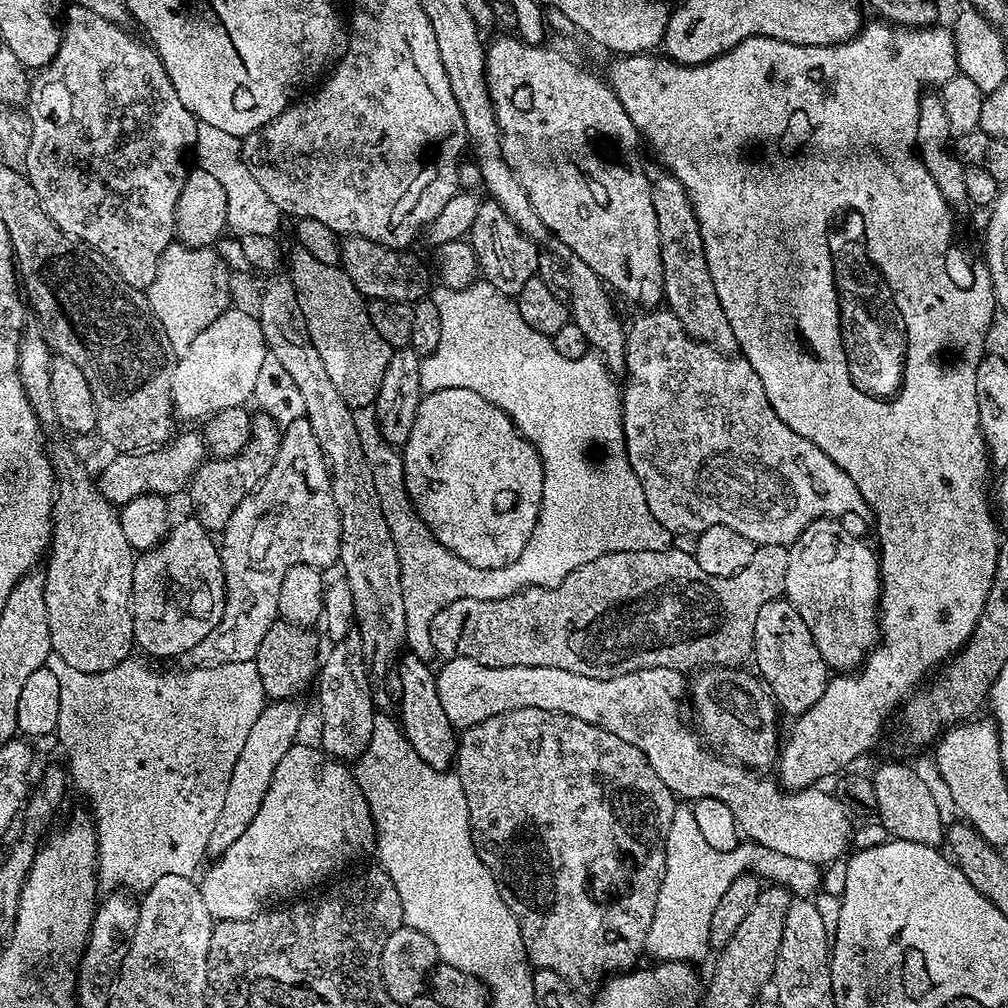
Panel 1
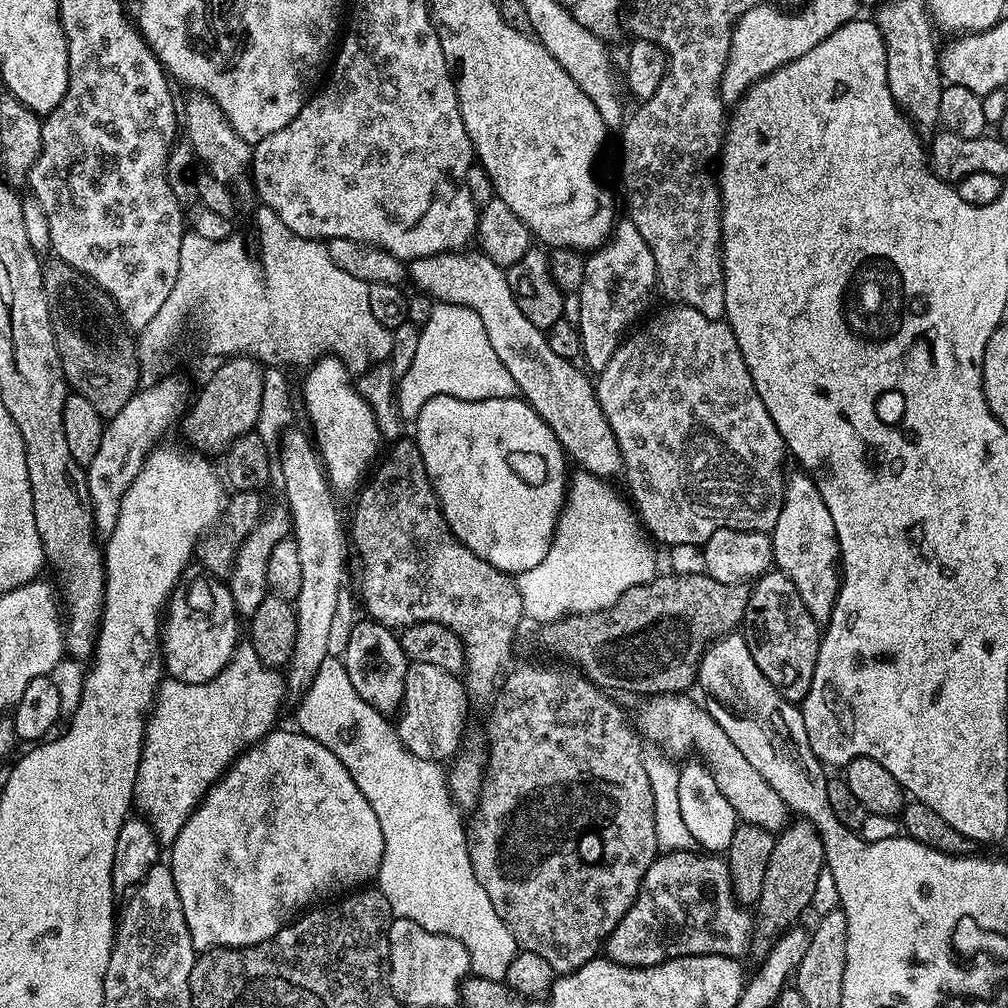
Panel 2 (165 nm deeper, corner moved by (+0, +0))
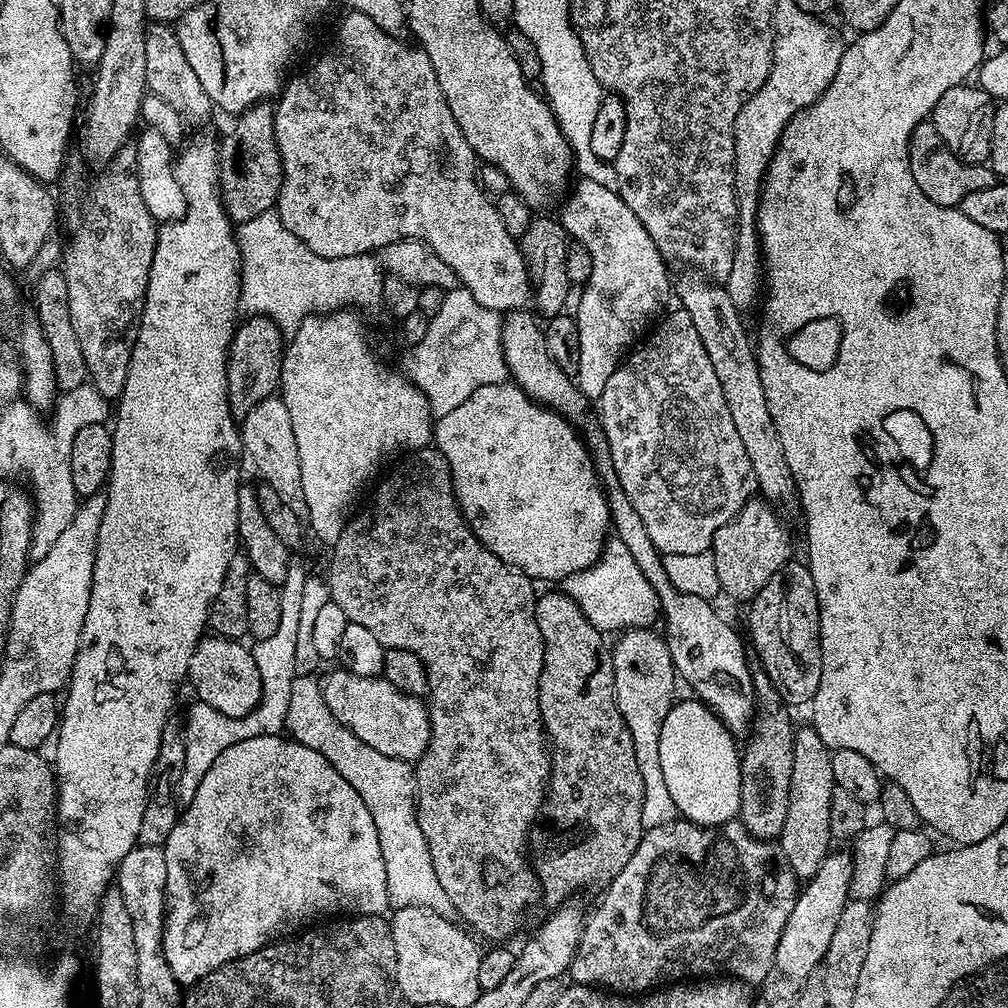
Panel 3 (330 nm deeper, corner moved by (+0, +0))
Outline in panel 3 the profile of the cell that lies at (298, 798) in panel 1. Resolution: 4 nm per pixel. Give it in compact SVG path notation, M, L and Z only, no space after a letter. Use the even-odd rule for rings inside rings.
M283 735L246 738L242 742L234 742L234 746L226 746L226 750L222 750L218 758L214 758L214 766L206 770L202 782L198 782L194 798L183 805L180 818L176 821L174 830L170 830L162 847L166 858L164 957L170 974L174 974L174 978L182 986L197 984L206 974L226 966L239 956L257 952L259 948L281 938L291 937L321 918L332 918L337 914L348 918L384 916L390 908L386 890L386 862L382 862L378 829L374 826L374 818L370 818L370 810L366 810L366 802L358 798L358 790L354 790L354 786L350 786L350 782L346 782L346 778L342 778L342 774L338 774L338 770L334 770L334 766L330 766L330 762L326 762L322 754L318 754L318 750L310 750L310 746L302 746L297 740L285 738Z

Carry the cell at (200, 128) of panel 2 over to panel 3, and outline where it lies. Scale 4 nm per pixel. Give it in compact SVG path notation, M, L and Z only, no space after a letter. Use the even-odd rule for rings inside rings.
M168 22L149 23L144 33L144 46L148 92L168 102L189 125L202 123L214 112L214 105L202 82L198 82L198 74L194 74L190 62L186 62L186 54L182 54L182 46L178 46L175 27Z

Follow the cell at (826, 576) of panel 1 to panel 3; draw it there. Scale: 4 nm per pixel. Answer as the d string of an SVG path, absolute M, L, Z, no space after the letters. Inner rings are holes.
M684 274L674 284L675 295L680 295L679 307L685 308L702 337L702 346L706 346L706 358L710 358L714 366L714 374L718 374L718 383L722 386L722 394L726 394L726 402L730 406L730 418L738 430L738 438L742 438L742 446L750 457L750 466L754 466L756 486L759 495L774 506L788 504L797 499L796 483L792 480L790 466L786 466L786 453L782 451L782 442L778 442L778 426L774 426L774 418L770 418L770 406L766 406L766 390L762 390L762 378L758 374L758 362L753 337L748 337L744 324L740 321L741 309L734 306L728 297L727 287L716 282L709 282L699 274Z

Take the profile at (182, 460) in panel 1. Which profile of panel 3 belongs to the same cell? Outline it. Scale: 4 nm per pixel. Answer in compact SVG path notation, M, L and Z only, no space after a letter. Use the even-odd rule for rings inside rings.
M248 316L236 325L232 336L232 345L228 348L228 365L226 382L228 383L228 401L232 415L242 418L258 402L277 395L280 386L280 367L284 361L286 347L285 333L270 318L265 316Z

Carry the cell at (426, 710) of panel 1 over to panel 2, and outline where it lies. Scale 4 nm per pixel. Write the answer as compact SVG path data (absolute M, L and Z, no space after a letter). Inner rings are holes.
M371 618L357 619L354 630L350 630L350 643L342 659L354 690L358 690L365 702L385 714L395 713L399 709L404 701L404 679L410 661L402 650L399 635L393 629Z

